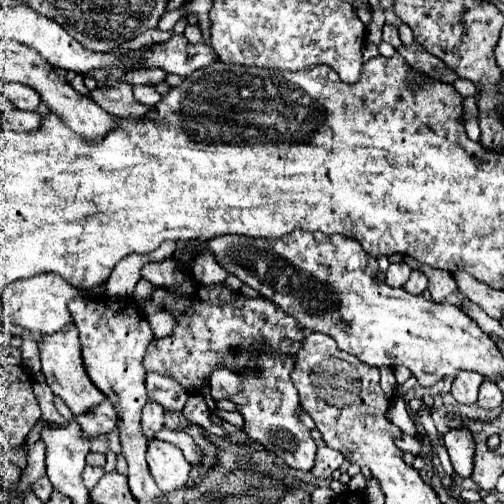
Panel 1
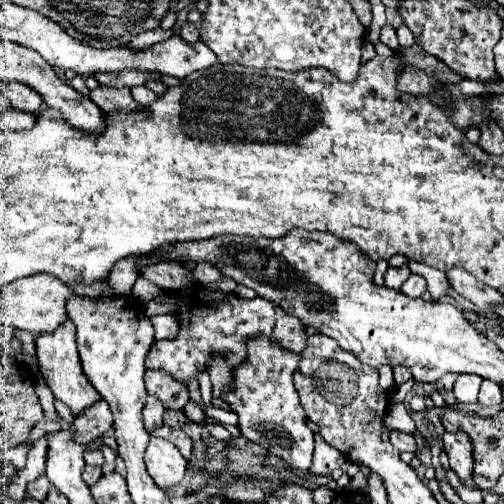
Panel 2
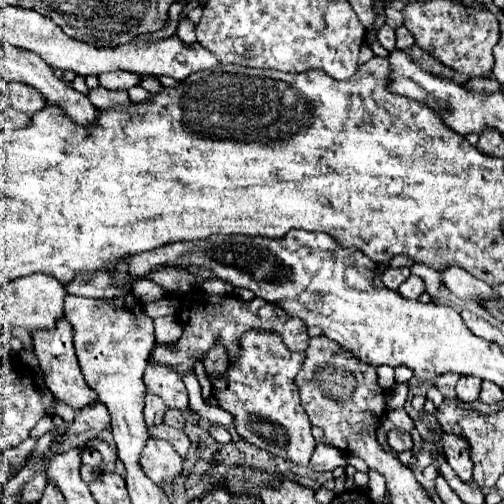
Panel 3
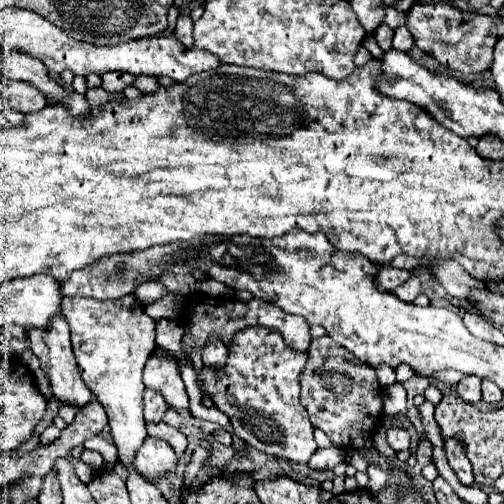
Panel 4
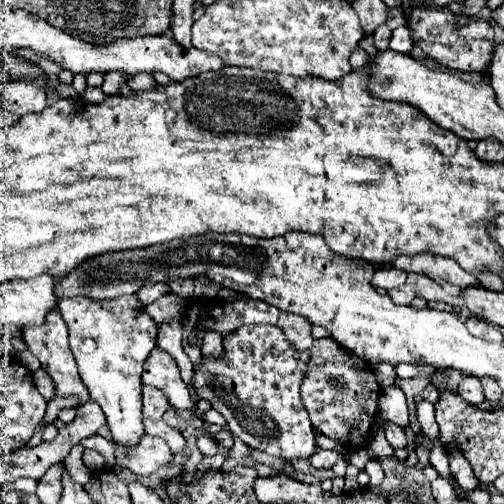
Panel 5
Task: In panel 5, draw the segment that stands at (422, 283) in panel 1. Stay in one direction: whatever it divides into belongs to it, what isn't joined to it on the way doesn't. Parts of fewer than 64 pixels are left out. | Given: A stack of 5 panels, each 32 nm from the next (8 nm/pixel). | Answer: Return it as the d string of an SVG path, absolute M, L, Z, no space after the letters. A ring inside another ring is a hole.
M406 282L406 284L402 284L400 288L392 288L388 294L392 296L392 300L394 302L398 302L398 304L410 304L412 300L414 300L414 294L416 292L416 284L414 282Z

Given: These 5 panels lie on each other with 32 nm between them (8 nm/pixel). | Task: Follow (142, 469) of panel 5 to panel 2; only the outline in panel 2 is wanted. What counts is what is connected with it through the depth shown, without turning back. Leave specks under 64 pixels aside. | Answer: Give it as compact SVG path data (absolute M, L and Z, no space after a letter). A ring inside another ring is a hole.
M156 436L150 438L150 444L144 454L148 474L154 478L156 486L162 490L178 486L188 472L188 462L184 456L180 456L180 450L166 440L160 440Z

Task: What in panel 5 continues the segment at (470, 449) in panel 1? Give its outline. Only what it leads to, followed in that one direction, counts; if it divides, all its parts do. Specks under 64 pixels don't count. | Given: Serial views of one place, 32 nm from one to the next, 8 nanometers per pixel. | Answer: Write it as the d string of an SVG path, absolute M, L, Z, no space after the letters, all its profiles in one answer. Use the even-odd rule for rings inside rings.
M457 449L447 451L449 460L450 471L458 486L464 488L464 490L472 490L478 486L476 478L474 478L474 472L472 472L472 466L468 464L468 460L462 456L462 452Z

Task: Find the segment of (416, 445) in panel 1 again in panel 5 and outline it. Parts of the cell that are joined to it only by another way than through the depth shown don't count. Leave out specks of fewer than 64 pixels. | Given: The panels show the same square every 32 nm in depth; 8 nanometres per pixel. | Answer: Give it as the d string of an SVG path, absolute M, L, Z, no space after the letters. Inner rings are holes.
M386 424L386 440L390 442L392 448L406 448L408 446L406 432L398 424Z

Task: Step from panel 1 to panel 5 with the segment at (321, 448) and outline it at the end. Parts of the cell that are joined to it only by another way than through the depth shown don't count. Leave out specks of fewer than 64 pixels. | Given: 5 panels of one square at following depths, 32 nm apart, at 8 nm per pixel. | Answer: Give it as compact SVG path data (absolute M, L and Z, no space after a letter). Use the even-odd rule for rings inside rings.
M320 450L310 458L310 464L314 468L332 468L340 456L342 452L336 452L336 450Z

